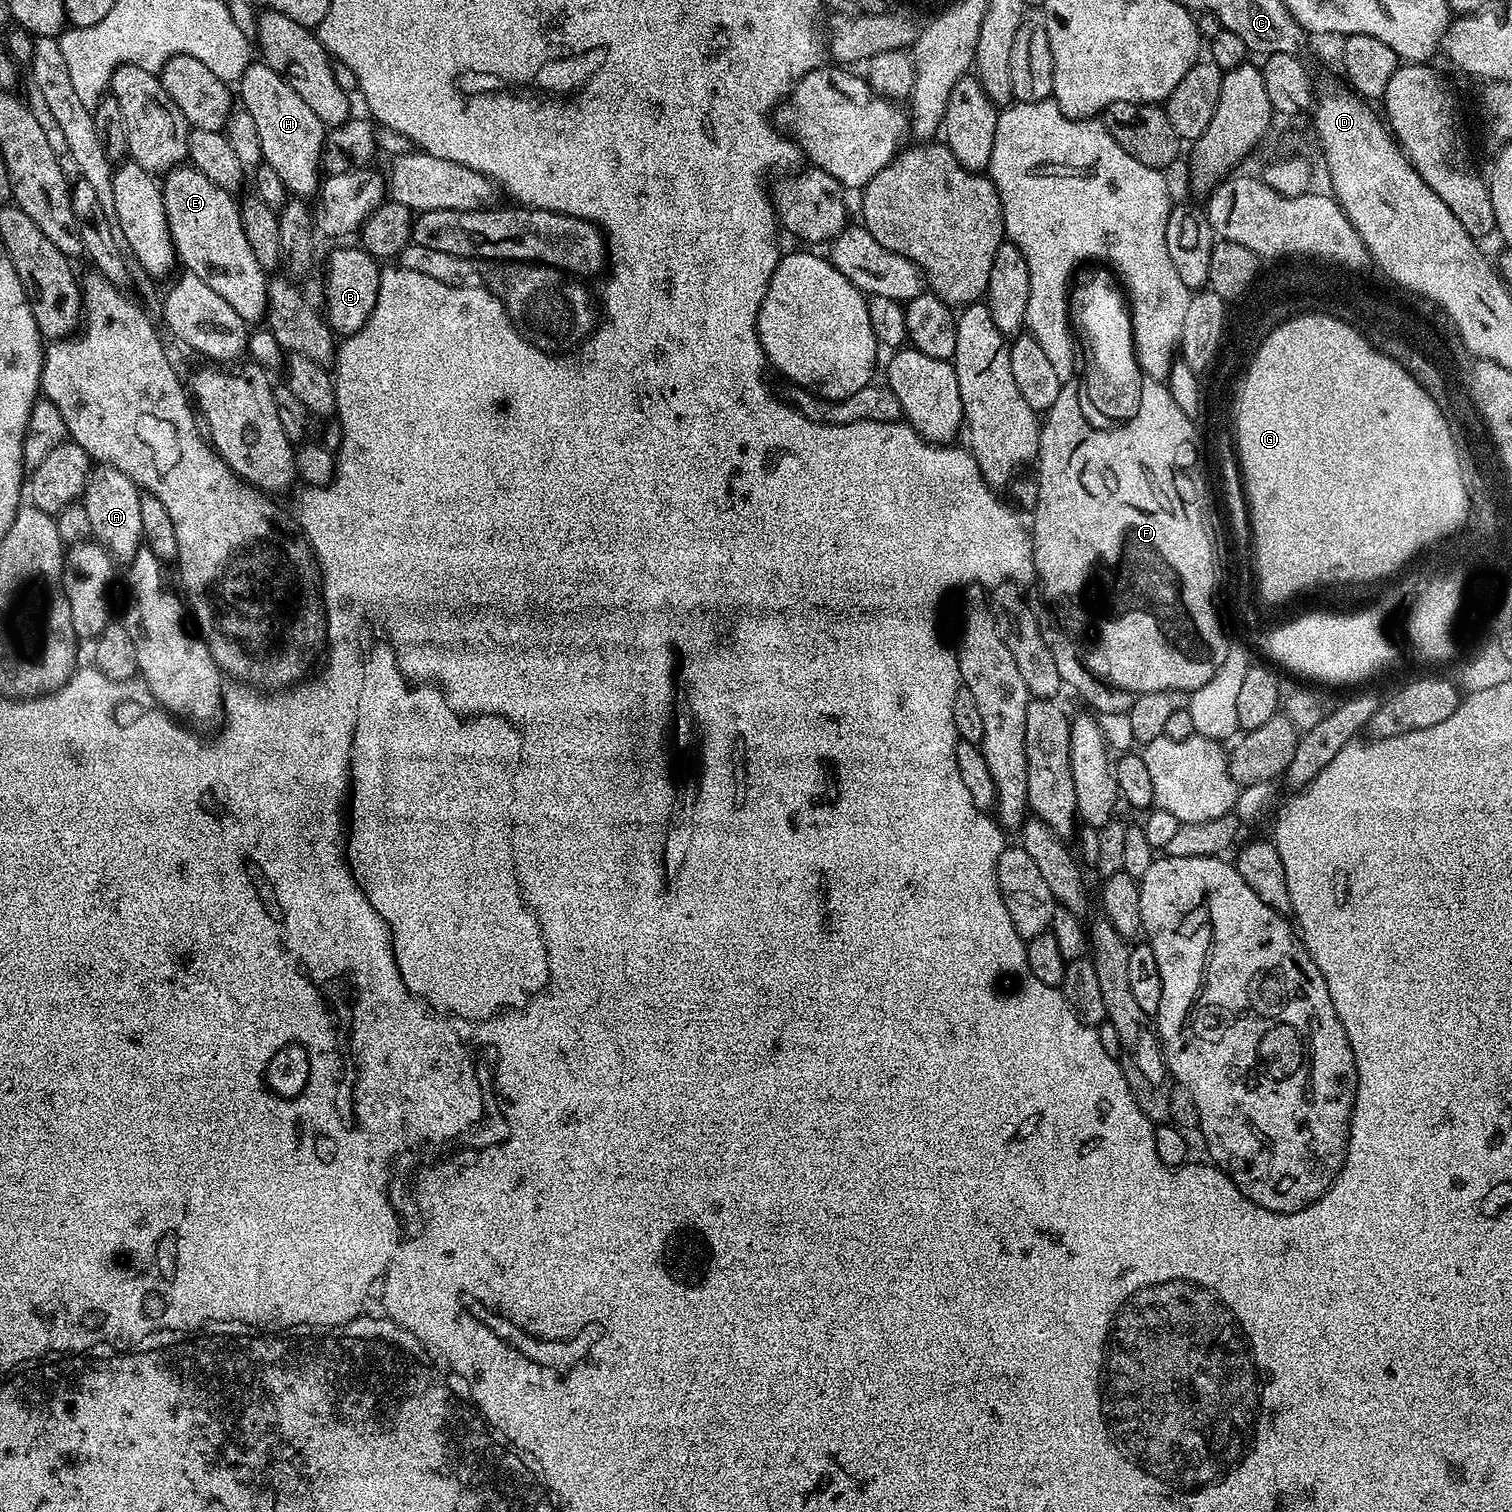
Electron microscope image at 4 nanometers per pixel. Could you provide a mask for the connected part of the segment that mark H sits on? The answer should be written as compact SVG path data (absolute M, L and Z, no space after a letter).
M252 62L238 81L238 100L243 111L254 118L254 127L258 130L258 142L262 142L263 163L269 164L277 172L278 178L288 187L289 193L296 198L312 198L317 195L322 183L322 157L324 154L324 137L326 125L290 90L290 86L270 66L263 62Z

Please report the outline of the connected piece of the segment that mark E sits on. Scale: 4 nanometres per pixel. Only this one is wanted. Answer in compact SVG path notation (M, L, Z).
M191 166L173 168L163 177L162 189L179 263L224 298L243 320L263 321L268 315L269 277L264 268L258 266L254 250L250 250L250 242L242 230L237 197Z

